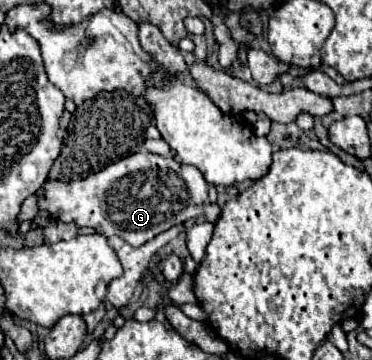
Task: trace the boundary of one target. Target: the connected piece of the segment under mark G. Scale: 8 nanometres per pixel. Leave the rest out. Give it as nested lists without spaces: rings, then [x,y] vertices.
[[[143,149],[133,153],[133,157],[125,157],[125,161],[117,161],[117,165],[109,165],[109,169],[79,181],[45,181],[45,195],[39,199],[39,207],[63,223],[93,227],[105,237],[117,235],[129,245],[141,247],[175,225],[203,213],[209,217],[209,207],[205,207],[207,187],[199,169]]]

